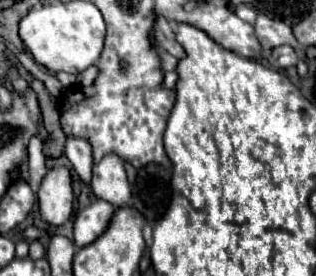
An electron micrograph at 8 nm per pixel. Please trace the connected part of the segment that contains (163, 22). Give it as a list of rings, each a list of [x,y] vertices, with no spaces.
[[[156,16],[152,30],[154,30],[152,36],[154,36],[154,42],[156,42],[158,48],[170,52],[170,54],[176,56],[176,58],[182,58],[182,56],[184,56],[182,48],[180,48],[178,42],[174,40],[174,22],[172,22],[172,20],[166,20],[164,16]]]

